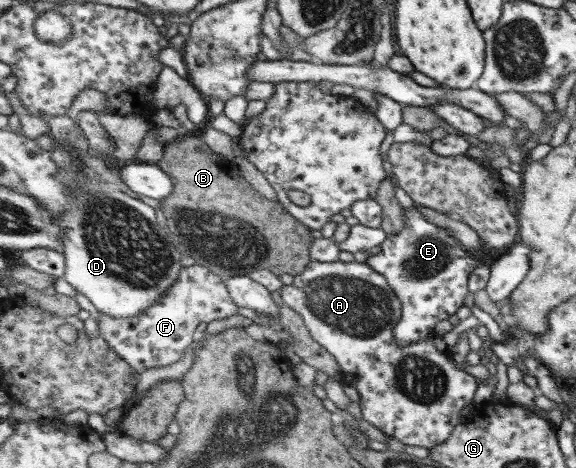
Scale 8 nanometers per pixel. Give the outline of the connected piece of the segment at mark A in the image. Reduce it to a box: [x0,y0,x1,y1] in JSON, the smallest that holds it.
[281,261,477,449]

